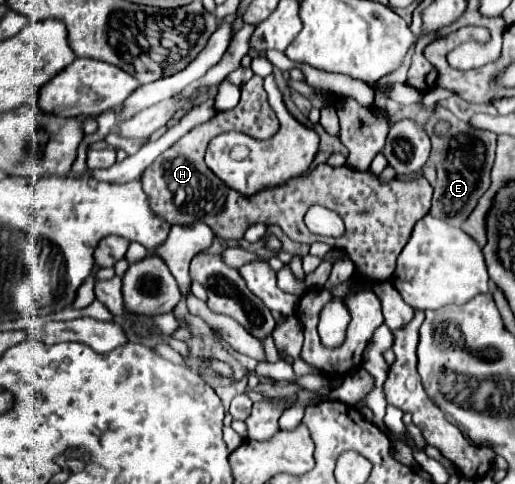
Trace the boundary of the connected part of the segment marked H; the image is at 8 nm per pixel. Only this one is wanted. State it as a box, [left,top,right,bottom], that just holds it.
[141,76,433,280]

